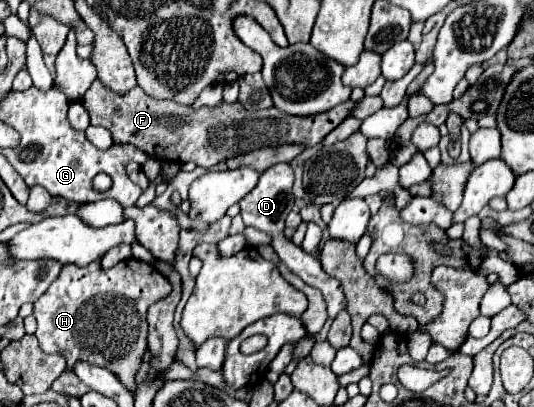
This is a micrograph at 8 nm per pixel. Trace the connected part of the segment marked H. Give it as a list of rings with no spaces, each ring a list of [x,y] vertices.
[[[133,258],[119,262],[109,270],[103,270],[99,260],[83,268],[63,264],[59,280],[55,280],[49,290],[33,304],[33,316],[37,318],[35,336],[47,354],[61,354],[67,358],[67,370],[73,370],[77,360],[87,360],[111,370],[121,380],[121,384],[135,386],[135,374],[141,366],[141,356],[147,350],[147,308],[159,298],[165,298],[169,292],[169,280],[163,280],[163,274],[155,270],[155,266]]]

